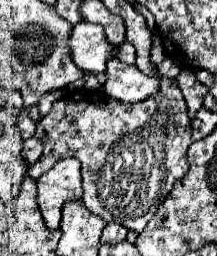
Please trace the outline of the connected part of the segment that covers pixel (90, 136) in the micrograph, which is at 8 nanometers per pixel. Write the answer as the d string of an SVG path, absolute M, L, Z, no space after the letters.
M161 78L161 94L147 100L127 104L115 100L103 92L77 90L65 94L53 104L47 116L41 118L35 134L43 144L43 156L29 166L29 176L37 180L41 174L51 170L61 158L73 156L81 162L83 172L83 202L85 208L101 216L105 222L119 222L127 230L143 232L147 222L155 216L157 206L167 198L173 184L183 178L189 170L187 148L191 144L191 120L187 116L187 106L175 80Z

